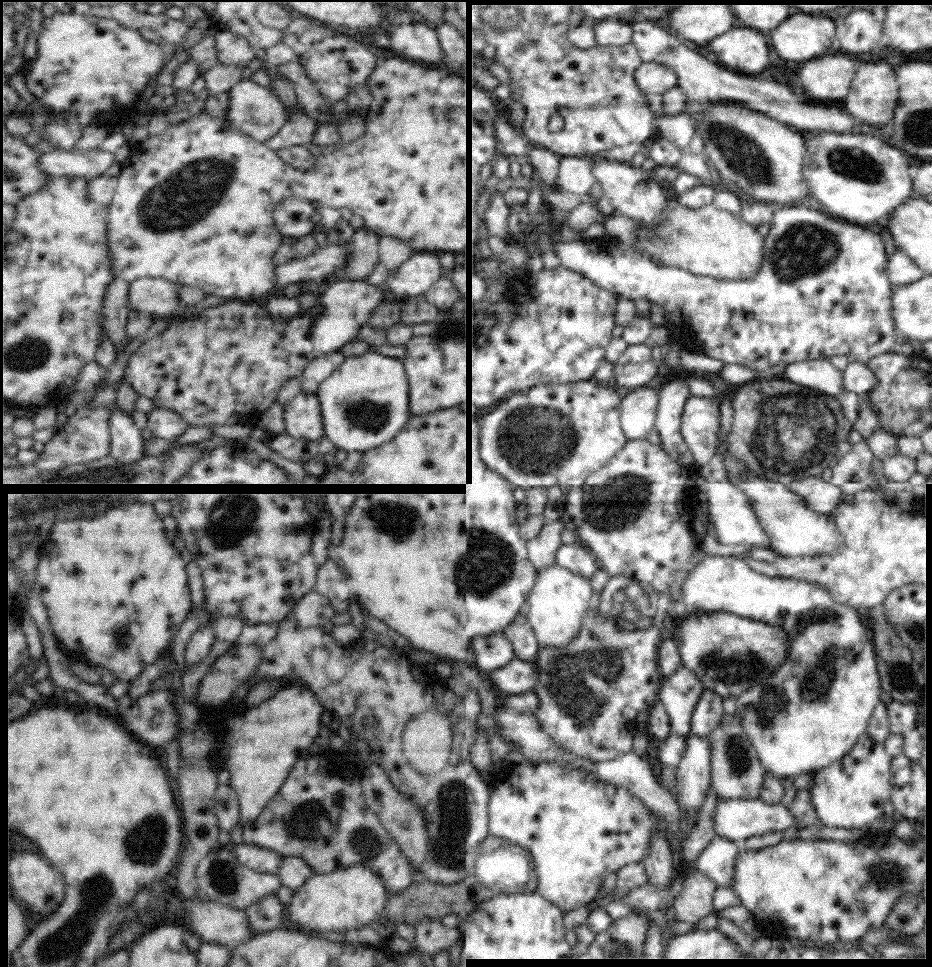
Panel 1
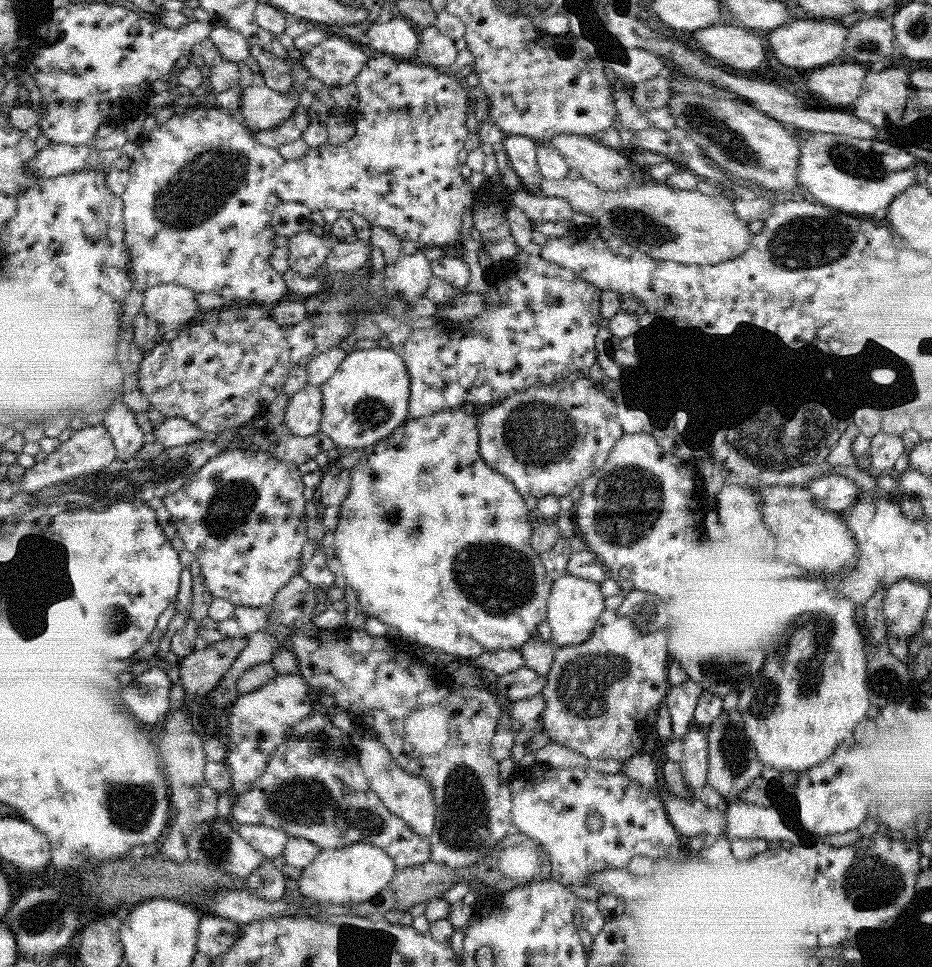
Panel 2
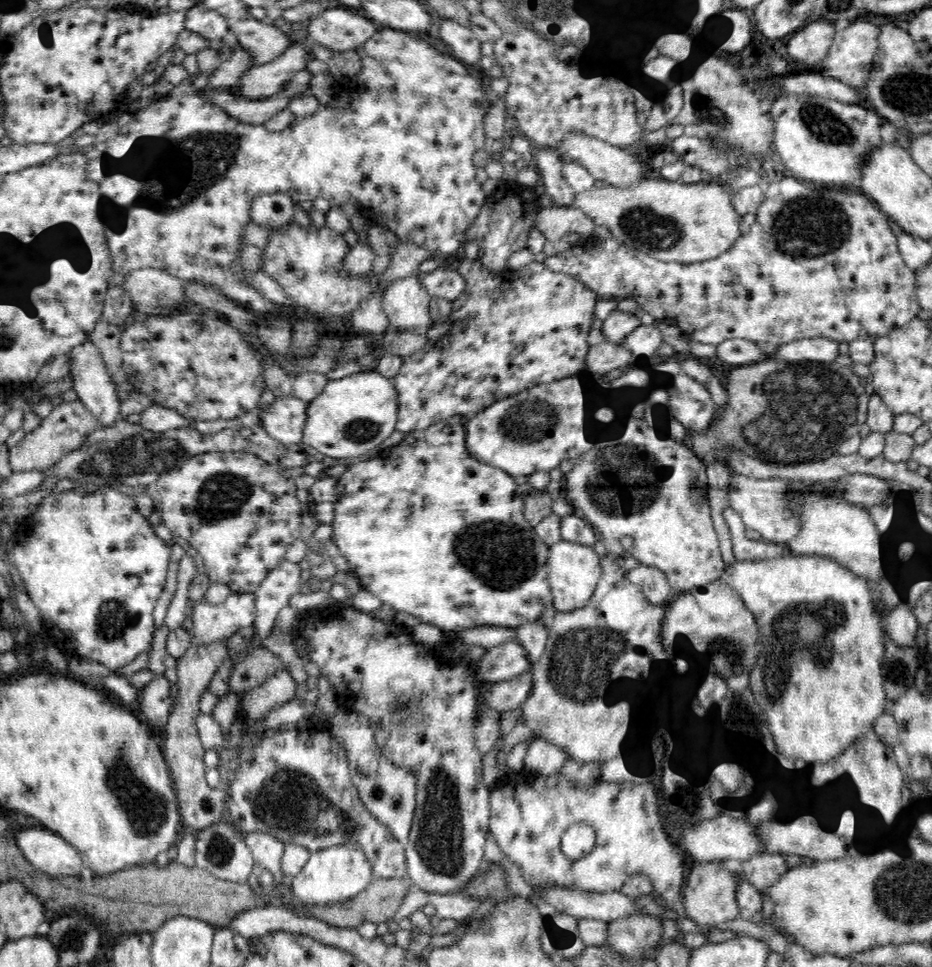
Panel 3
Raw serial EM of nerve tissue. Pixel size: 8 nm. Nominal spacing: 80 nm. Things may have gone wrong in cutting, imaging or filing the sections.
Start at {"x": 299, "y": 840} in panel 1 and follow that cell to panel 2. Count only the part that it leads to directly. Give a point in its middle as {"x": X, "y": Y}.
{"x": 316, "y": 791}

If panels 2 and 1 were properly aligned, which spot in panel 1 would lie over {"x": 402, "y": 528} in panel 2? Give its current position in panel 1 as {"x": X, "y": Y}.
{"x": 407, "y": 532}

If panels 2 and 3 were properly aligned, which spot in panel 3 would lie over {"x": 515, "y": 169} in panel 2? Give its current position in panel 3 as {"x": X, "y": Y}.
{"x": 539, "y": 185}

